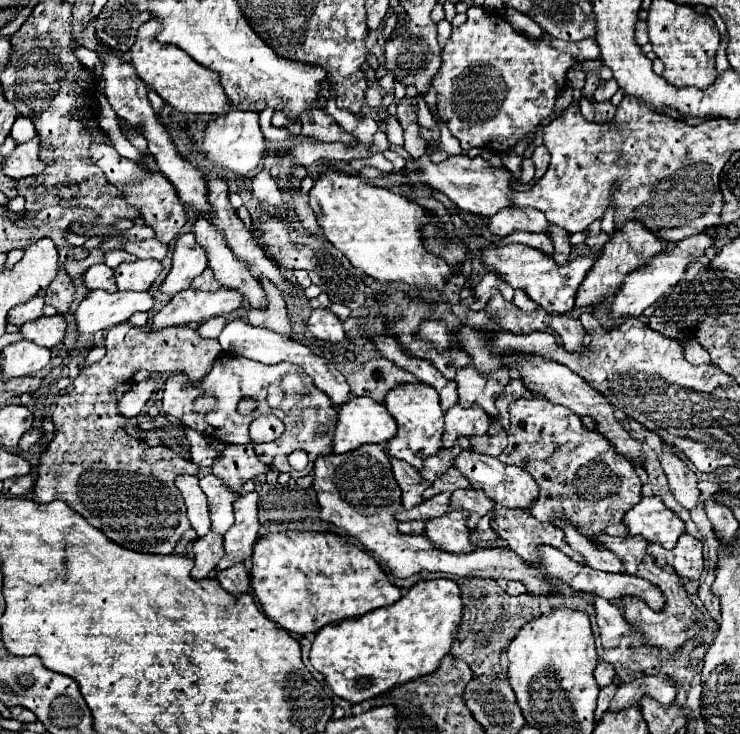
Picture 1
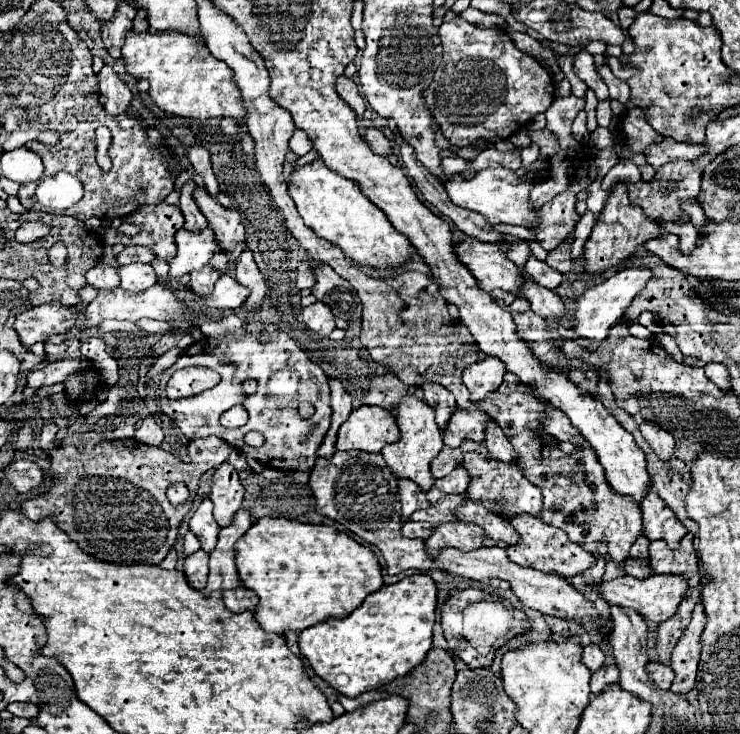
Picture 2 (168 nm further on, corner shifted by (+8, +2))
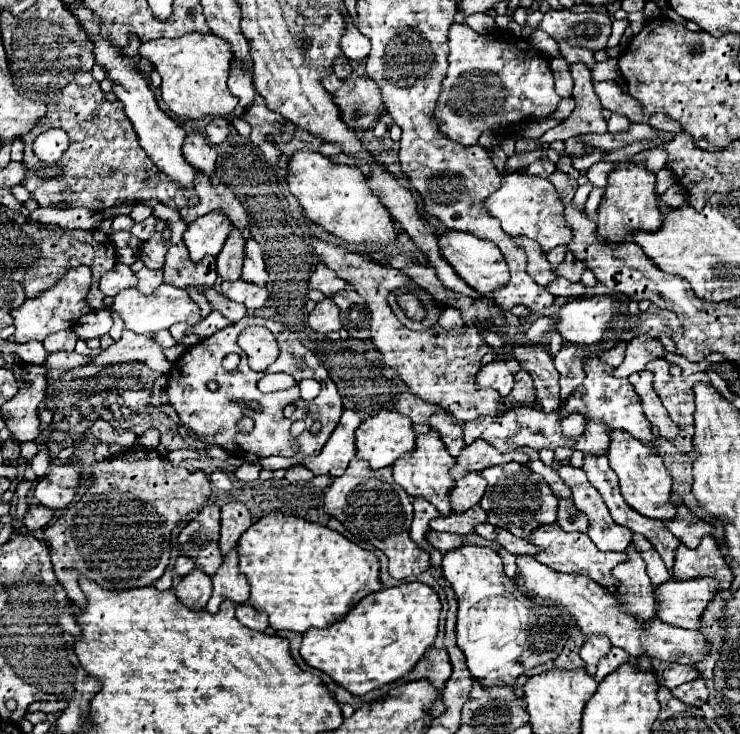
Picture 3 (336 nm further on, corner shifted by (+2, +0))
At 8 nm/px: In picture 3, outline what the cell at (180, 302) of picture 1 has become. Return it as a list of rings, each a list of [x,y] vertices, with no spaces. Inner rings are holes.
[[[238,279],[238,281],[224,281],[222,283],[222,295],[232,299],[232,301],[238,301],[238,303],[244,303],[248,309],[258,309],[266,303],[268,299],[268,291],[266,287],[258,287],[254,283],[248,283],[244,279]]]

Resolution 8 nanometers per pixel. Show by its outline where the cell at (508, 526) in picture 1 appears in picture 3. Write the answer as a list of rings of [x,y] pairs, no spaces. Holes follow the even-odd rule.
[[[556,523],[552,525],[544,525],[544,527],[538,527],[536,531],[532,531],[532,535],[528,535],[528,541],[538,545],[540,551],[534,555],[536,561],[552,567],[554,571],[562,571],[562,573],[580,573],[580,575],[586,575],[590,579],[594,579],[596,583],[604,585],[604,587],[610,587],[610,585],[616,585],[616,581],[612,579],[610,571],[626,561],[626,555],[624,553],[602,553],[592,541],[588,535],[582,535],[582,533],[566,533],[564,529],[560,529]]]

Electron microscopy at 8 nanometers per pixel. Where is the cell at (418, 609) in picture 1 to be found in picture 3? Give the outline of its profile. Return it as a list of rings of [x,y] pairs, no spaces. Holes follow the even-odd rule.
[[[402,583],[364,597],[346,617],[324,629],[308,629],[300,655],[304,661],[328,673],[352,695],[366,695],[408,675],[418,659],[434,645],[440,619],[440,599],[424,583]]]

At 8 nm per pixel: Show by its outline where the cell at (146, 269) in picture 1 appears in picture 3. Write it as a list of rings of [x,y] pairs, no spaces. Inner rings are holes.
[[[140,269],[138,273],[136,273],[136,277],[138,277],[138,285],[136,285],[136,289],[140,291],[140,293],[152,293],[152,291],[156,291],[162,283],[164,283],[164,279],[162,279],[162,271],[158,269],[158,271],[152,271],[152,269]]]

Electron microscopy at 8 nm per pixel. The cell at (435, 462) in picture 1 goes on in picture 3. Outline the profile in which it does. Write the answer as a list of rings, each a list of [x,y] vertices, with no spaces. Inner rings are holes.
[[[476,441],[472,445],[464,445],[462,447],[460,455],[456,457],[456,465],[452,467],[452,479],[460,479],[460,477],[464,477],[470,471],[482,471],[486,467],[508,463],[508,461],[526,463],[528,461],[528,455],[524,455],[520,451],[500,453],[490,443]]]

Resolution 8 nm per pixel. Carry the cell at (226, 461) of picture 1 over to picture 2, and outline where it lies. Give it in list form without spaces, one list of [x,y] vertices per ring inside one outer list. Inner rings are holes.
[[[222,463],[214,471],[214,485],[212,485],[212,503],[214,503],[214,519],[220,527],[232,525],[236,511],[242,507],[244,487],[238,479],[238,471],[230,463]]]

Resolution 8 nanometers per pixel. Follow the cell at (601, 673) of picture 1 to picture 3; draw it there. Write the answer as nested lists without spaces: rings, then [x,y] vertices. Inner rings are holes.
[[[588,637],[580,649],[580,657],[586,661],[588,669],[594,669],[598,661],[610,651],[610,641],[606,637]]]

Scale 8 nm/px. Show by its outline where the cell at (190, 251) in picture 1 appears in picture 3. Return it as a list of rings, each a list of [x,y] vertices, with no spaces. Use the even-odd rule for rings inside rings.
[[[212,211],[198,217],[184,231],[184,243],[190,251],[192,263],[200,263],[206,255],[216,257],[230,233],[230,219],[222,211]]]

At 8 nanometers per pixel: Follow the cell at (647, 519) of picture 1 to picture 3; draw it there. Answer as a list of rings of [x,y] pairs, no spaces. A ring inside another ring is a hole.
[[[674,495],[672,501],[674,501],[674,505],[676,505],[676,517],[670,519],[670,521],[664,521],[664,527],[666,527],[676,539],[680,539],[686,547],[694,549],[704,535],[712,533],[712,525],[708,525],[706,521],[698,519],[696,515],[692,515],[692,513],[686,509],[686,505],[682,503],[680,497]]]

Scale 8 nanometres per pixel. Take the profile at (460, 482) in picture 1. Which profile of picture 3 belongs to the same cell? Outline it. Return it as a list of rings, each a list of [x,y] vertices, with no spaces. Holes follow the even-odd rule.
[[[480,473],[464,475],[464,479],[458,479],[450,491],[452,511],[460,513],[460,511],[466,511],[466,509],[478,505],[484,495],[484,489],[486,489],[486,481]]]

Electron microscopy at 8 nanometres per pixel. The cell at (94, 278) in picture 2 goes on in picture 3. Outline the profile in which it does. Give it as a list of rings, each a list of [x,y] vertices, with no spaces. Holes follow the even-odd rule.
[[[116,263],[110,271],[106,271],[100,279],[100,291],[104,295],[110,295],[114,297],[116,293],[124,291],[124,289],[130,289],[130,287],[136,287],[138,279],[136,275],[132,273],[130,267],[122,265],[122,263]]]

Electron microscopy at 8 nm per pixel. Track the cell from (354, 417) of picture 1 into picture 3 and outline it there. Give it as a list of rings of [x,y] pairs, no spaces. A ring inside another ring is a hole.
[[[382,409],[380,413],[368,417],[358,429],[356,429],[356,457],[370,463],[372,469],[388,467],[392,465],[400,455],[410,453],[414,449],[414,437],[412,421],[406,415],[400,415],[396,411]]]

